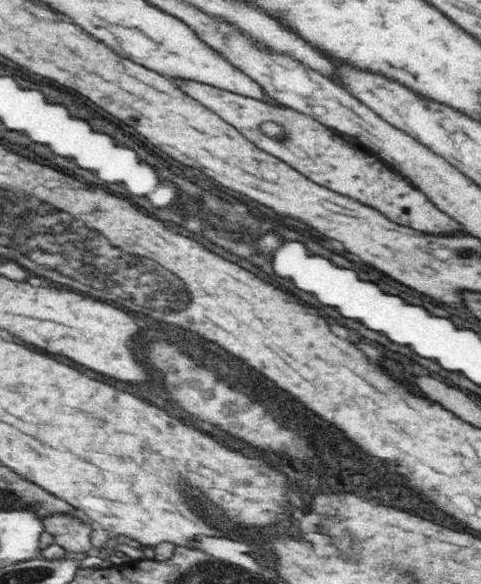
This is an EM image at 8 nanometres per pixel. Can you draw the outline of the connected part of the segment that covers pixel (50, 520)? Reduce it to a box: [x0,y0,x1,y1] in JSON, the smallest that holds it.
[43,514,93,556]

